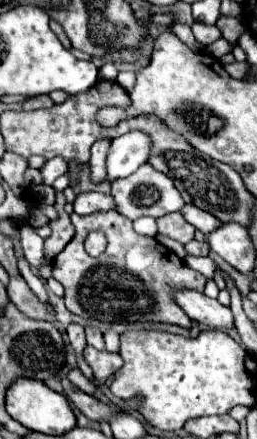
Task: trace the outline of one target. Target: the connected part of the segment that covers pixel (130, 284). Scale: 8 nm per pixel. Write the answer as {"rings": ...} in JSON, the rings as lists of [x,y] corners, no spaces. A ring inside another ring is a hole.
{"rings":[[[116,209],[96,211],[84,217],[72,215],[70,219],[76,233],[68,247],[54,257],[52,277],[64,285],[64,303],[72,313],[98,321],[166,321],[190,327],[188,315],[172,303],[172,287],[204,291],[204,275],[190,269],[176,253],[160,245],[154,237],[138,235],[132,229],[132,221]],[[90,231],[102,231],[108,239],[108,247],[100,257],[90,257],[84,249]]]}

